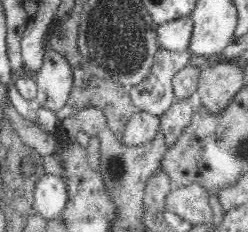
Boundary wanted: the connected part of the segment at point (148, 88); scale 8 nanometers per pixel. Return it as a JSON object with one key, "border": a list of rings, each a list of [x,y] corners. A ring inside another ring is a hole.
{"border":[[[162,47],[158,48],[148,78],[138,86],[127,88],[139,112],[160,117],[170,105],[177,102],[173,76],[188,64],[189,58],[188,52],[170,52]]]}

